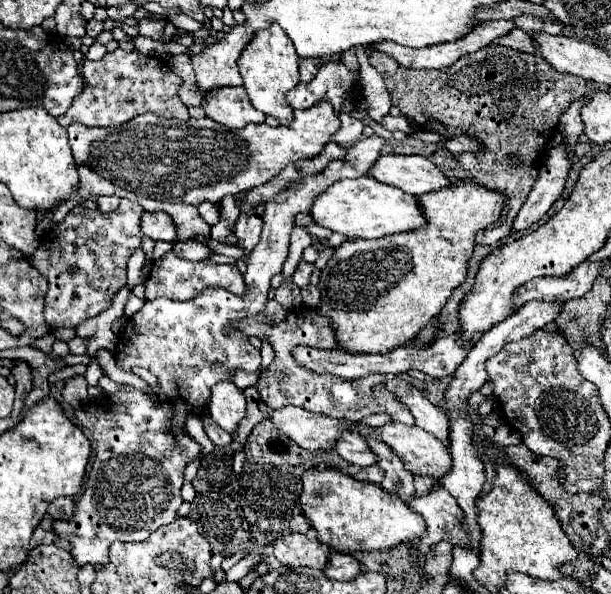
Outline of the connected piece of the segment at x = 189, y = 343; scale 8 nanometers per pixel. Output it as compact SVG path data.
M377 134L363 138L355 144L349 146L345 160L333 160L323 172L315 176L303 176L299 184L293 184L287 190L281 190L273 200L265 204L265 214L263 214L263 232L259 244L253 248L249 256L249 272L245 274L245 284L247 284L247 294L235 296L223 288L205 288L195 300L191 302L175 302L167 298L157 298L157 300L147 300L139 312L135 312L123 332L117 338L117 364L123 366L125 370L131 370L131 366L143 366L149 368L157 378L159 378L159 388L149 390L149 394L139 392L131 386L121 386L117 394L103 396L99 400L91 400L83 404L79 410L75 410L75 420L85 432L89 440L95 444L95 460L91 464L91 472L87 476L83 494L75 502L75 512L71 518L61 520L57 518L53 524L53 532L69 542L69 554L75 560L75 564L81 568L85 564L107 564L109 558L109 546L115 540L121 542L141 542L147 540L151 532L155 532L159 526L171 524L177 518L177 510L183 504L181 498L181 486L183 486L183 472L185 464L191 462L193 458L199 456L201 446L183 432L185 428L185 416L197 412L197 414L207 414L207 404L209 404L209 394L211 386L217 384L219 380L231 380L231 370L241 368L247 372L257 372L261 364L261 354L257 348L251 346L249 338L243 336L241 332L229 332L225 334L223 328L231 320L239 320L249 314L259 314L265 308L267 302L267 290L271 288L269 282L271 278L281 272L283 262L287 258L289 250L289 234L293 230L293 218L299 212L309 212L315 196L323 194L335 180L341 178L359 178L369 172L369 168L375 164L379 158L379 150L383 148L385 140Z

